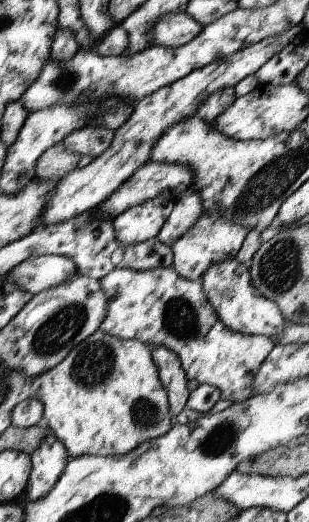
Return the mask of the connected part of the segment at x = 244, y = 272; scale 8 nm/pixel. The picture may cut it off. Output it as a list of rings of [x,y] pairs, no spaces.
[[[235,259],[215,263],[199,280],[209,304],[227,328],[244,335],[265,335],[272,341],[283,332],[287,320],[277,303],[266,299],[255,288],[249,263],[238,263]]]

